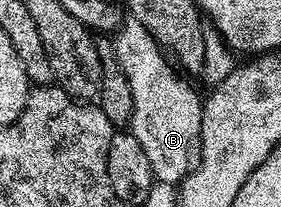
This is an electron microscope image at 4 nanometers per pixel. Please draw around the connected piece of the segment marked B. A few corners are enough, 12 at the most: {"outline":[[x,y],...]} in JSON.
{"outline":[[139,20],[113,42],[152,176],[199,162],[201,95]]}

